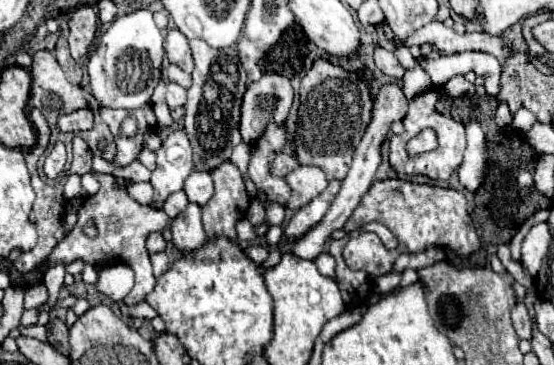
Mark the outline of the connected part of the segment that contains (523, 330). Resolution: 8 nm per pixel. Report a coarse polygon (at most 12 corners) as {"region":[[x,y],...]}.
{"region":[[525,303],[515,305],[511,320],[519,339],[533,337]]}

